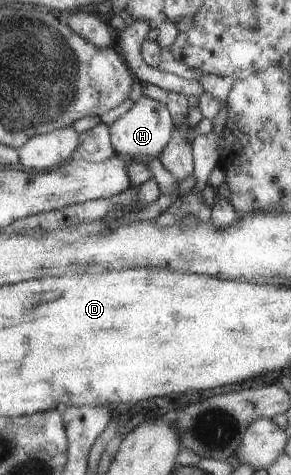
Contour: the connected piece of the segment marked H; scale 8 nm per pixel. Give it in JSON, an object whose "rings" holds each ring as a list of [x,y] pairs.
{"rings":[[[146,95],[134,103],[133,107],[111,125],[111,137],[118,154],[129,154],[133,159],[159,157],[173,140],[176,124],[168,107]]]}

